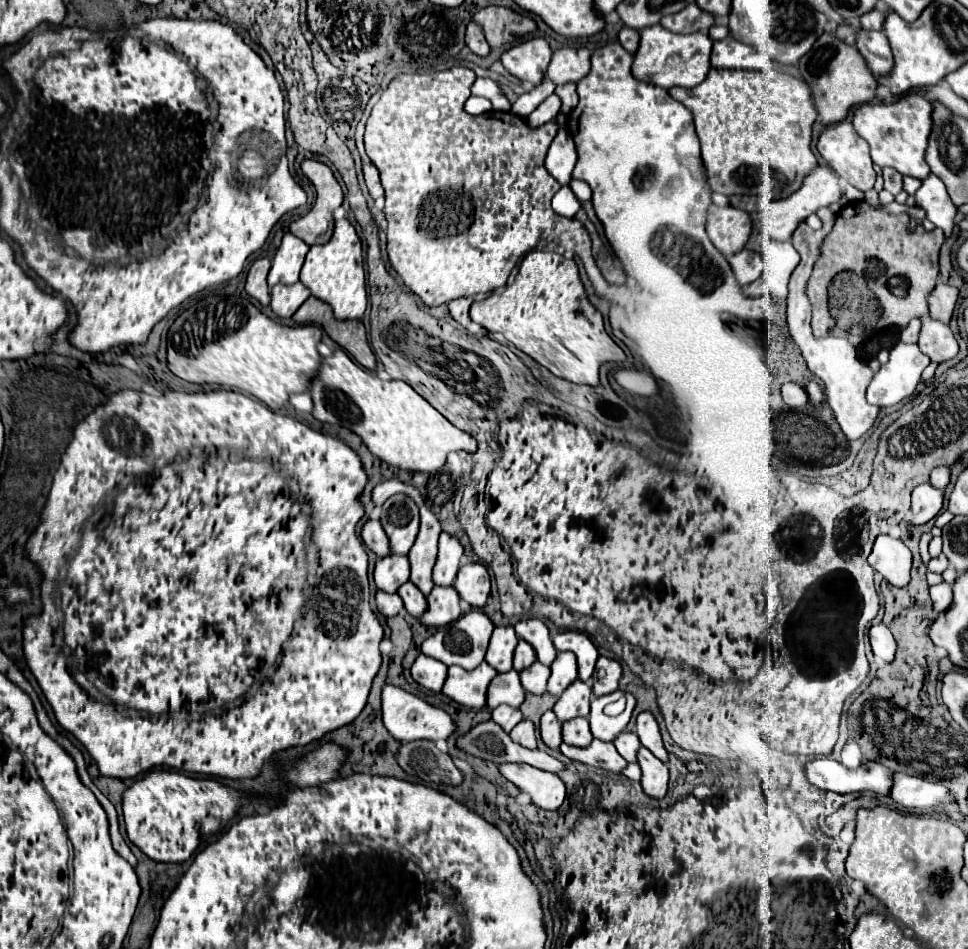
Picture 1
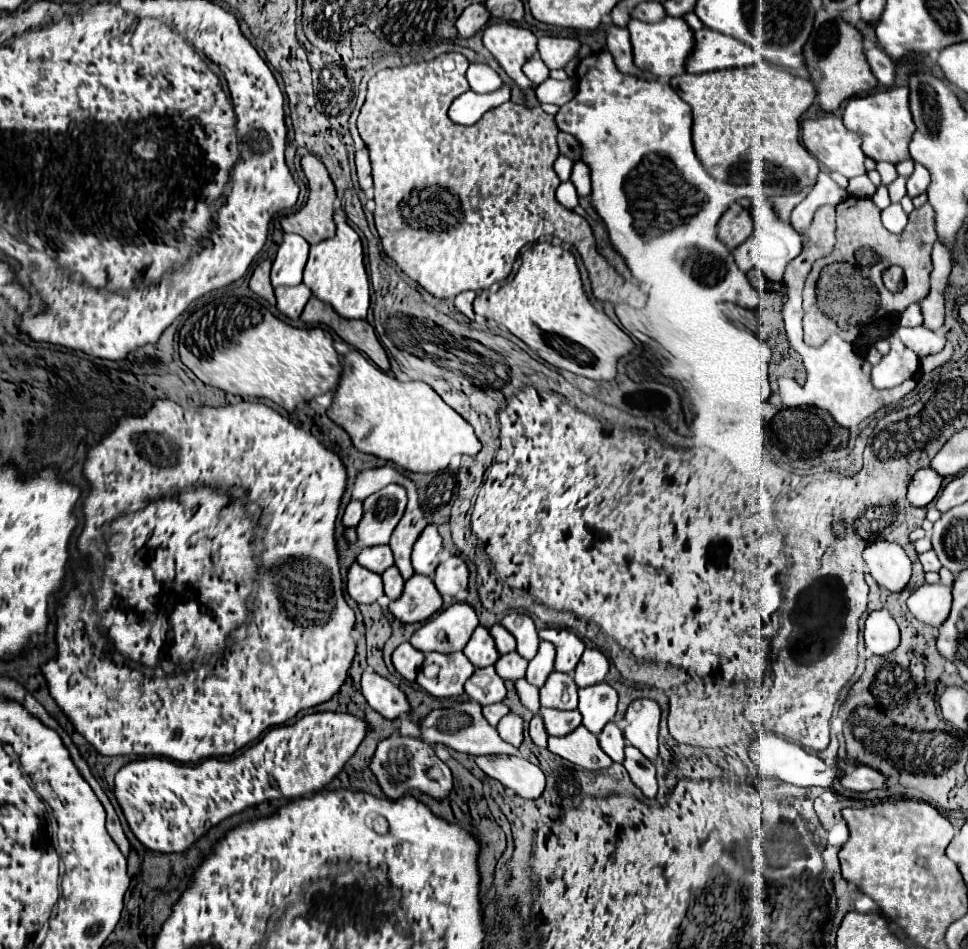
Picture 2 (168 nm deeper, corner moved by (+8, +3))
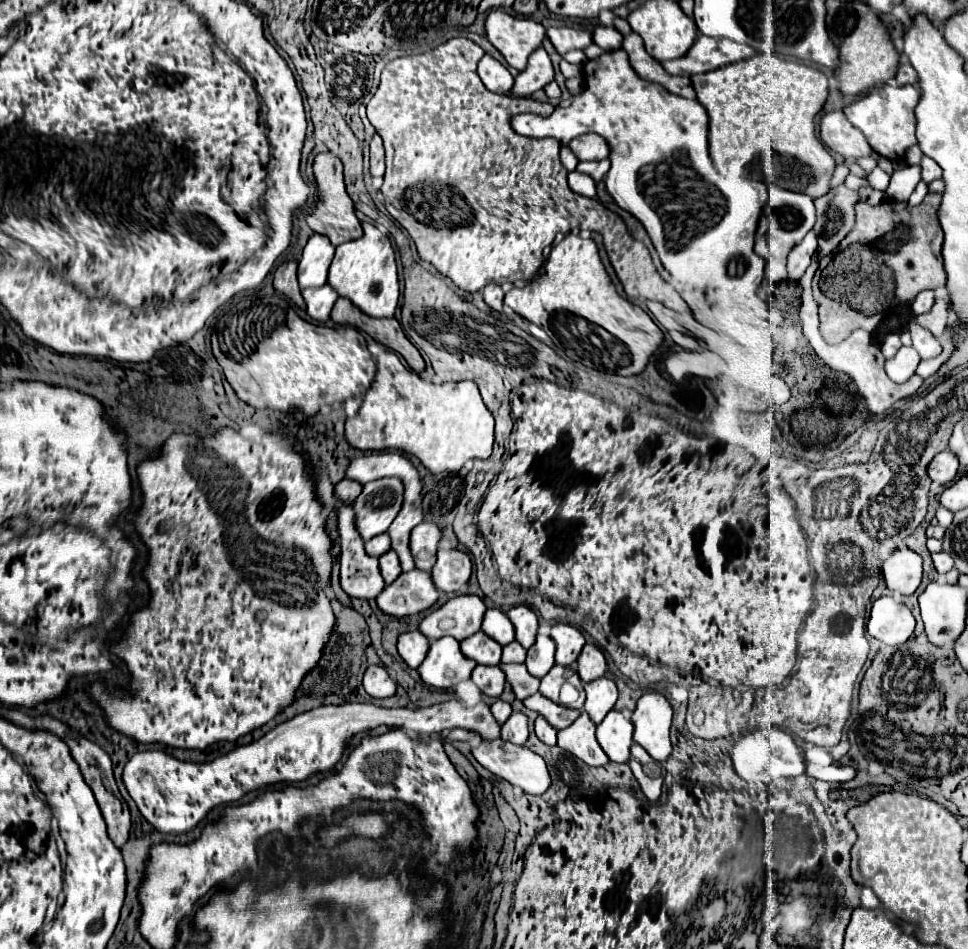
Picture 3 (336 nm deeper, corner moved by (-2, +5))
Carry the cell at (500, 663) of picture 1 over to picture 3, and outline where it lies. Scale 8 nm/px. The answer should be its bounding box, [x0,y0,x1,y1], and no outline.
[460,631,502,665]

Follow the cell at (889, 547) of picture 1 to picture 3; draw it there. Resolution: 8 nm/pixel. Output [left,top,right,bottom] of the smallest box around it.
[882,547,922,595]

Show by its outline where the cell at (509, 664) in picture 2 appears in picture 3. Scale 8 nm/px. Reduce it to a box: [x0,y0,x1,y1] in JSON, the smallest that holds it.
[502,641,526,663]

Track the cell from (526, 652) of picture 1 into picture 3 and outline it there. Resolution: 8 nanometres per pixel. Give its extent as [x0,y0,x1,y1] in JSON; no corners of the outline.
[482,609,516,645]

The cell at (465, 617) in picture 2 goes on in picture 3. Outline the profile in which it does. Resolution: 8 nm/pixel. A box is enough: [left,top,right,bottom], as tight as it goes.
[420,595,486,641]

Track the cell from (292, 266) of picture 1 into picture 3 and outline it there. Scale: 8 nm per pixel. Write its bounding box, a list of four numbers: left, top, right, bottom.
[298,235,334,287]

